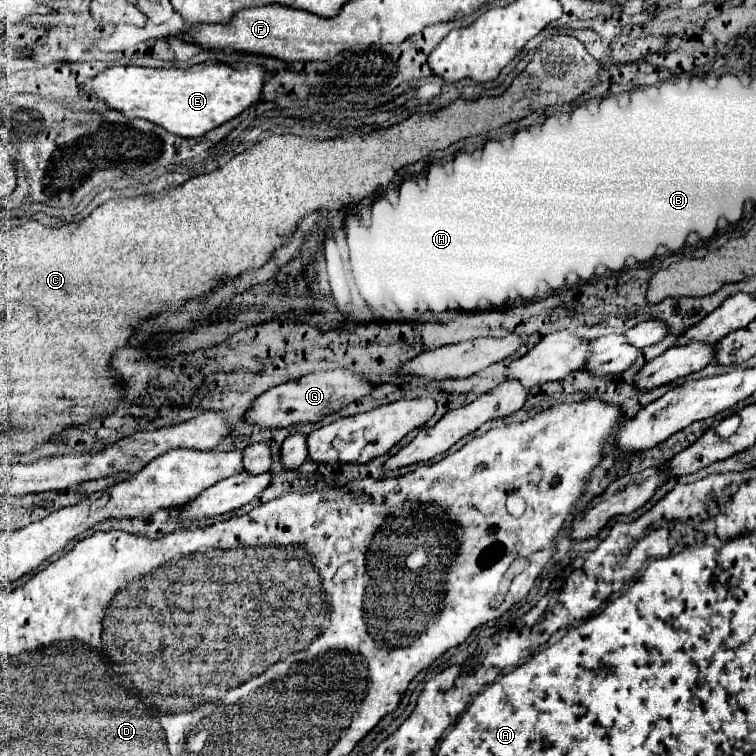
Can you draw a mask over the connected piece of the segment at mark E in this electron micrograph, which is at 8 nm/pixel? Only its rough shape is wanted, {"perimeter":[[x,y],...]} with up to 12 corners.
{"perimeter":[[110,67],[86,91],[202,137],[260,101],[266,67]]}

